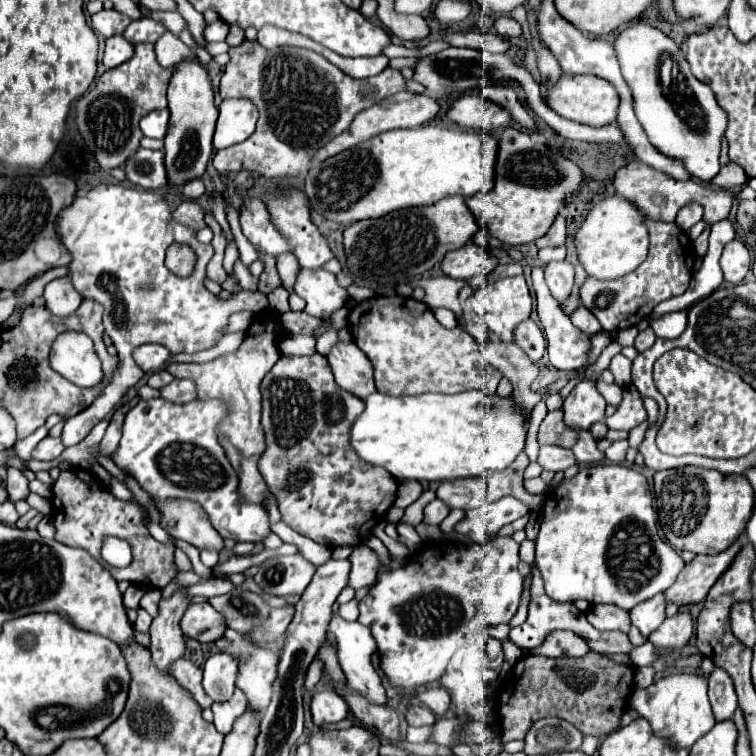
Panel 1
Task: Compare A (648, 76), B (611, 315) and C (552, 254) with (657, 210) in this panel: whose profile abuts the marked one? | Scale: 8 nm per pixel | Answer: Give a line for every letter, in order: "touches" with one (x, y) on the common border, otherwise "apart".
A: touches (699, 181)
B: touches (660, 221)
C: apart

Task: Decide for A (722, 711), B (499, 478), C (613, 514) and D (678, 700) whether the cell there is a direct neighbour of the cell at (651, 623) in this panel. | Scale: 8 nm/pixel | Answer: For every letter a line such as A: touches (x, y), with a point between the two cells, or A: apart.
A: apart
B: apart
C: touches (646, 599)
D: apart

